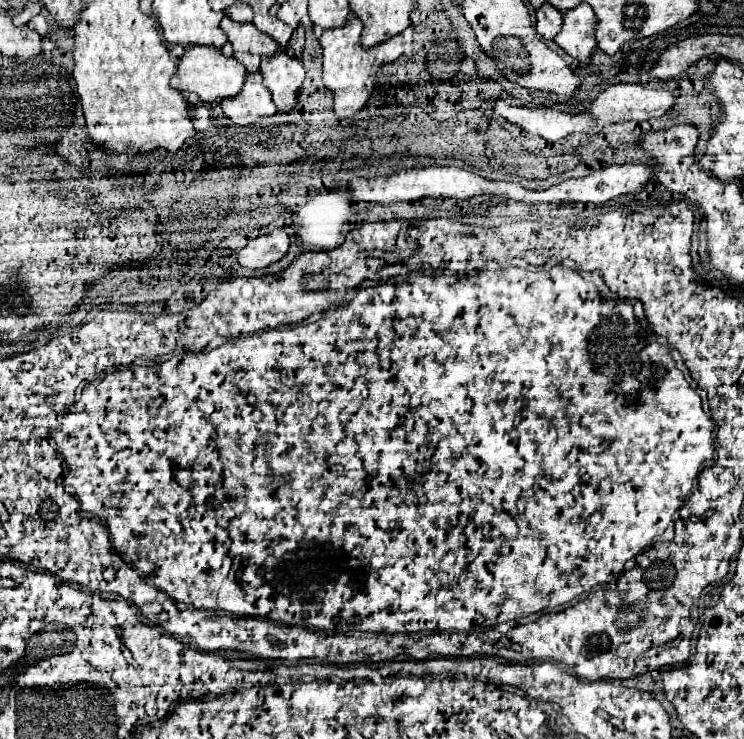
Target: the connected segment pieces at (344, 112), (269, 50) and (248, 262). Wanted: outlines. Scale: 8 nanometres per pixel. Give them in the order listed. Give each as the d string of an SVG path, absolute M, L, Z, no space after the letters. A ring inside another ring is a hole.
M350 15L348 23L338 29L326 29L320 35L320 47L324 55L324 87L334 91L334 111L336 117L352 117L358 113L368 97L372 95L376 87L376 71L384 63L396 61L404 53L404 39L402 35L392 37L390 41L382 41L382 45L374 49L362 49L360 43L360 33L362 33L362 21L358 17Z
M224 17L220 27L234 47L234 59L240 61L250 73L258 71L262 55L274 55L280 49L278 43L270 35L256 29L254 23L238 25L238 21L230 21L230 17Z
M274 229L268 235L258 235L248 241L248 245L238 253L238 263L248 269L264 269L288 251L290 239L284 229Z

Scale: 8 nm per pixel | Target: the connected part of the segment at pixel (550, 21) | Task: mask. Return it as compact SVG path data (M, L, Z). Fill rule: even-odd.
M544 3L542 9L536 9L536 29L544 39L554 39L554 35L560 31L560 25L562 13L550 9L550 3Z

